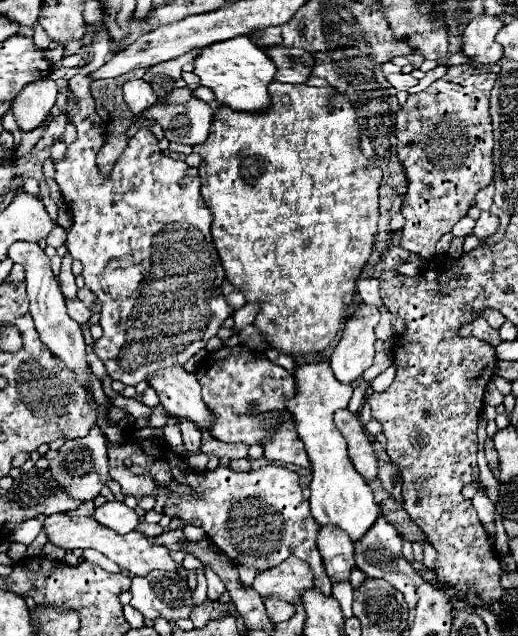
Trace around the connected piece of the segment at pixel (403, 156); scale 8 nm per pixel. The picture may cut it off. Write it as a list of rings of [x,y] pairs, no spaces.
[[[452,66],[448,72],[430,84],[424,92],[410,94],[406,104],[396,112],[396,138],[398,160],[402,162],[408,178],[408,192],[402,202],[402,216],[406,220],[402,228],[402,248],[422,258],[434,256],[434,246],[442,234],[450,232],[454,224],[466,216],[474,204],[474,194],[480,188],[492,184],[494,160],[492,160],[492,122],[488,112],[490,90],[496,74],[482,74],[466,66]]]

